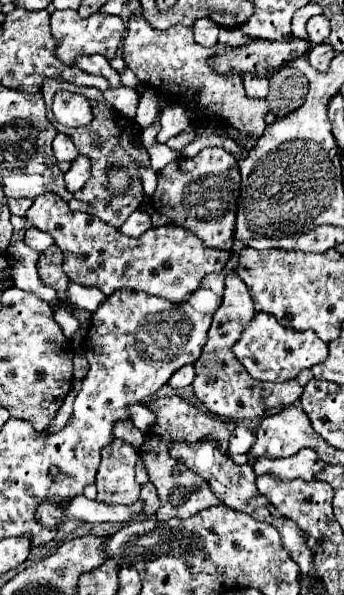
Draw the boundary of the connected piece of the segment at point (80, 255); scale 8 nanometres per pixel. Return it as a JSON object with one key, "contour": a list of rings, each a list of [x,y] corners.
{"contour":[[[56,193],[36,197],[32,207],[26,211],[26,221],[28,225],[54,237],[56,245],[64,253],[62,269],[68,279],[86,287],[98,287],[104,295],[112,295],[118,289],[132,289],[168,299],[172,303],[182,303],[198,289],[200,281],[208,273],[222,271],[230,255],[230,251],[204,247],[200,239],[184,227],[152,227],[136,239],[126,237],[118,229],[100,223],[100,219],[88,213],[70,211],[68,203]]]}

